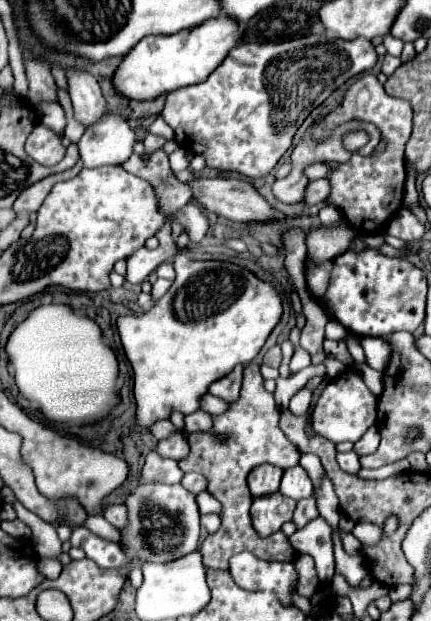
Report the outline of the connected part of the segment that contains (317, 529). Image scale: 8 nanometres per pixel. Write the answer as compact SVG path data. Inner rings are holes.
M318 517L310 521L306 527L298 529L292 537L288 537L296 553L308 553L314 557L318 579L324 585L332 581L332 573L334 573L334 551L332 551L330 535L332 535L332 527L322 517Z

